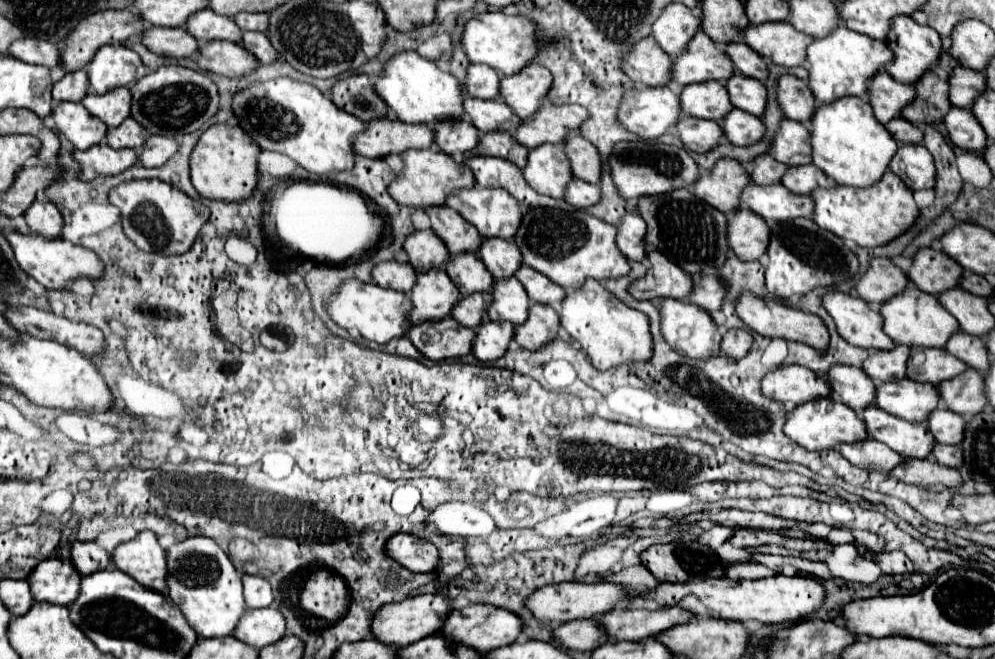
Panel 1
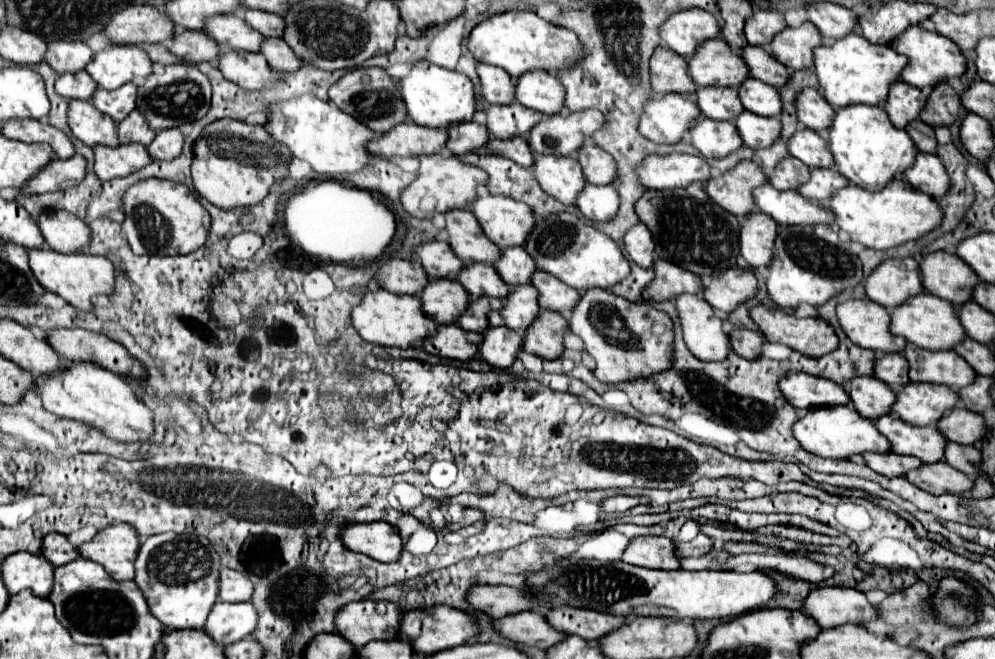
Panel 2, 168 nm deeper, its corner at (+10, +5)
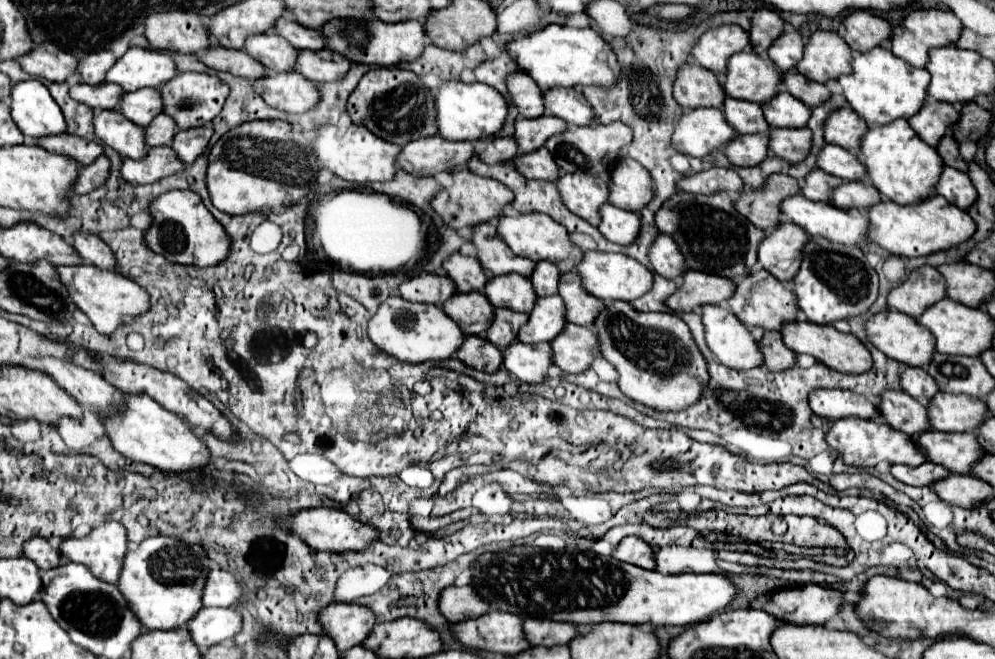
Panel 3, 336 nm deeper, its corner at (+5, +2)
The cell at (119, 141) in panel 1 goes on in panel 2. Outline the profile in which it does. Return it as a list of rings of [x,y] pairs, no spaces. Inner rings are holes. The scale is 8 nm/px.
[[[132,111],[124,121],[118,123],[118,135],[120,135],[120,143],[142,143],[142,145],[150,145],[150,141],[154,141],[156,131],[150,129],[150,125],[146,125],[146,119],[142,117],[142,113]]]

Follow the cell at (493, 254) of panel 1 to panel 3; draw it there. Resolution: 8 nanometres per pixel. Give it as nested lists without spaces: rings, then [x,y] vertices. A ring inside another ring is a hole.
[[[539,260],[535,262],[533,274],[529,276],[533,290],[537,296],[551,296],[557,292],[557,280],[559,280],[559,272],[555,268],[555,264],[547,262],[547,260]]]

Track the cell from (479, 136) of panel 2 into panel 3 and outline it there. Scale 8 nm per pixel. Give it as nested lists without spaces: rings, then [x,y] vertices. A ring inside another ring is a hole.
[[[493,136],[487,140],[487,148],[481,152],[475,152],[475,154],[485,164],[501,164],[501,162],[511,160],[511,156],[517,154],[517,148],[515,148],[515,140],[511,140],[511,138]]]

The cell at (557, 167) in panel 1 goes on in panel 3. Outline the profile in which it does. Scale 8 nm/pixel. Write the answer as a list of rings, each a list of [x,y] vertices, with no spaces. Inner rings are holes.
[[[573,172],[559,176],[555,186],[559,190],[563,204],[571,212],[575,212],[593,226],[599,224],[599,204],[607,202],[609,196],[609,188],[605,180],[593,174]]]

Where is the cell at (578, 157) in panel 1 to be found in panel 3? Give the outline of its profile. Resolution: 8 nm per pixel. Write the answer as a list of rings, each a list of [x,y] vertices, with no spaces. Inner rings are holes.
[[[621,158],[609,172],[609,202],[637,212],[653,198],[651,176],[631,158]]]

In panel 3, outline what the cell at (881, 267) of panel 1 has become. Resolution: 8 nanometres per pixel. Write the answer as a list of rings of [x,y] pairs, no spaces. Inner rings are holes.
[[[921,266],[909,272],[907,280],[889,292],[887,306],[915,318],[923,308],[929,308],[941,298],[945,298],[943,276],[933,266]]]

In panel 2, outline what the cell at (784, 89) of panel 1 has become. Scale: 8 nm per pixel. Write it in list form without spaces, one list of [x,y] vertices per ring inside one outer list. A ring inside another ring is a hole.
[[[804,89],[796,99],[796,107],[798,107],[798,121],[808,129],[814,129],[816,133],[826,131],[836,113],[834,107],[816,89]]]

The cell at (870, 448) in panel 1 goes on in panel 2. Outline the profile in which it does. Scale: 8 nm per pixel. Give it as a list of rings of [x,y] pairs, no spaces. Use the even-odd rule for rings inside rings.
[[[864,453],[862,455],[866,465],[872,467],[876,473],[884,477],[906,477],[910,469],[920,469],[924,463],[918,461],[916,457],[904,457],[904,455],[880,455],[880,453]]]

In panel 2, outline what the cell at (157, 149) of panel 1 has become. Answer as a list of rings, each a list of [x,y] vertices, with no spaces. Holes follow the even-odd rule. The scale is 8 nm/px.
[[[164,129],[156,135],[152,145],[148,147],[148,153],[152,159],[164,159],[172,161],[182,153],[184,147],[184,135],[180,129]]]

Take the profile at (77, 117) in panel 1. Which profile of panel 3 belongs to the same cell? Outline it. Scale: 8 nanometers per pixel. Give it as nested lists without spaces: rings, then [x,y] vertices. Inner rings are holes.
[[[95,110],[93,132],[103,144],[111,146],[123,158],[143,158],[147,152],[143,144],[143,128],[131,124],[115,110]]]

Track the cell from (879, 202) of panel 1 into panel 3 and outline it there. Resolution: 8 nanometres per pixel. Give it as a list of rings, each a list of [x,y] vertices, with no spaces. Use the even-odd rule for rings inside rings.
[[[931,194],[919,202],[913,204],[895,204],[891,200],[881,200],[867,208],[869,216],[869,232],[867,238],[887,250],[889,254],[903,256],[903,258],[915,258],[915,256],[927,256],[937,250],[947,250],[971,236],[975,232],[973,220],[967,216],[965,210],[957,208],[955,204],[943,200],[939,194]]]

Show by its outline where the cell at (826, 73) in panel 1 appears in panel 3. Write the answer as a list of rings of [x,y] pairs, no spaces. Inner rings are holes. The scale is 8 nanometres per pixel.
[[[873,48],[869,52],[853,52],[851,54],[851,74],[837,78],[843,96],[847,98],[849,106],[863,118],[869,126],[871,124],[887,124],[895,118],[907,118],[919,112],[925,100],[925,88],[931,80],[925,68],[915,68],[905,60],[893,56],[887,48]]]

